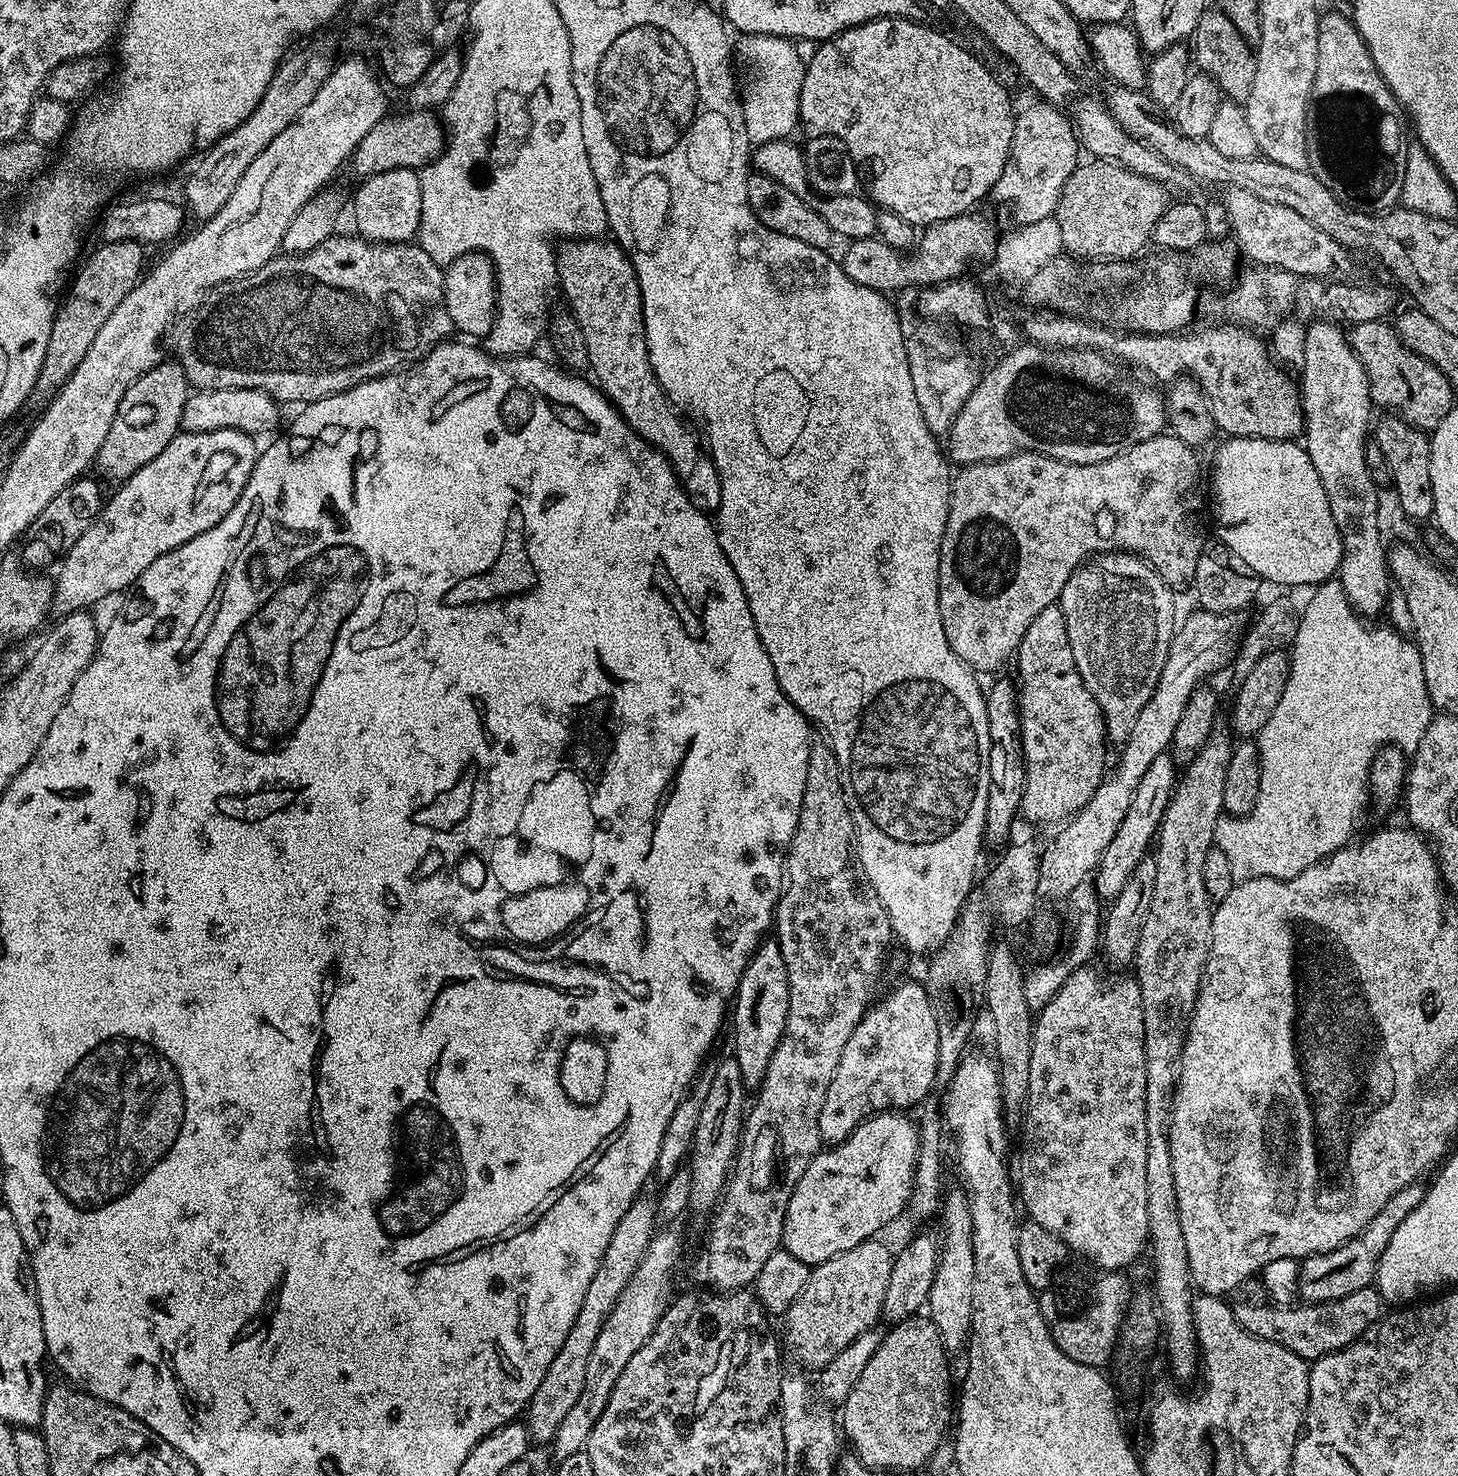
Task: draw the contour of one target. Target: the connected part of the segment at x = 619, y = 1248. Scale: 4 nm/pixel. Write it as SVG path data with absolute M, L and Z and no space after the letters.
M637 1198L630 1206L630 1210L622 1214L622 1222L618 1222L618 1230L614 1230L614 1238L610 1238L610 1246L606 1246L606 1254L582 1298L582 1310L578 1310L578 1318L574 1318L574 1326L570 1326L570 1334L566 1334L562 1350L554 1354L550 1370L546 1370L542 1382L538 1382L538 1390L534 1390L534 1394L528 1400L526 1423L531 1439L535 1443L537 1440L544 1446L551 1445L562 1418L566 1418L574 1402L578 1402L582 1386L586 1386L586 1362L590 1358L590 1350L594 1350L594 1338L598 1338L598 1330L602 1330L604 1319L608 1317L610 1310L614 1310L614 1302L618 1302L626 1282L630 1282L634 1270L638 1270L644 1252L657 1231L657 1201L644 1199Z

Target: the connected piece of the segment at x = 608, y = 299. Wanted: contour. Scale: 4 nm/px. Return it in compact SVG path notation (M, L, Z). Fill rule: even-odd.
M576 238L565 244L568 245L562 250L559 249L556 258L558 288L562 296L564 292L565 298L568 299L570 313L586 340L586 348L589 350L589 369L591 374L596 375L595 383L612 401L620 417L646 443L658 449L671 462L676 477L688 489L689 496L693 497L705 512L715 513L720 506L720 476L716 473L715 464L702 451L701 441L699 444L695 434L676 417L677 409L670 403L669 393L662 391L659 382L656 381L646 346L642 294L630 258L620 249L619 244L608 238Z

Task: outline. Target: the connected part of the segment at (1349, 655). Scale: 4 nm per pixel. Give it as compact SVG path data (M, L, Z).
M1331 578L1325 580L1315 589L1316 592L1307 597L1306 608L1301 614L1301 624L1298 626L1297 634L1290 643L1290 663L1288 665L1288 681L1286 690L1282 690L1282 698L1278 702L1274 714L1270 714L1270 722L1260 731L1258 743L1260 746L1260 765L1262 766L1262 782L1258 790L1258 802L1254 802L1254 808L1248 816L1221 815L1216 823L1215 847L1226 854L1230 861L1230 870L1237 881L1249 880L1250 878L1278 878L1289 880L1302 870L1314 866L1319 860L1324 860L1332 852L1345 847L1353 839L1352 831L1356 828L1356 819L1364 808L1364 803L1369 803L1370 789L1368 787L1368 771L1374 762L1374 754L1378 749L1385 746L1399 746L1405 750L1415 749L1418 742L1422 742L1422 734L1430 726L1434 709L1432 699L1426 690L1426 674L1422 674L1422 658L1420 650L1411 639L1399 636L1397 629L1392 626L1388 628L1367 628L1365 621L1359 612L1353 608L1346 598L1344 587L1340 585L1339 579Z

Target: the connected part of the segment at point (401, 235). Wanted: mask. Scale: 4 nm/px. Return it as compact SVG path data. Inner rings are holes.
M394 168L382 174L365 176L359 181L352 208L356 211L356 228L363 239L378 244L406 244L417 239L422 218L422 186L420 173L415 168Z

